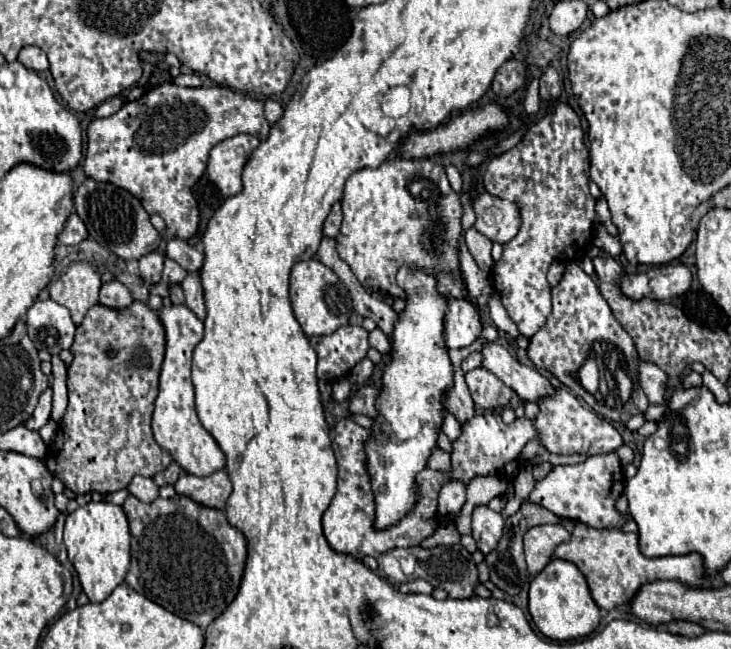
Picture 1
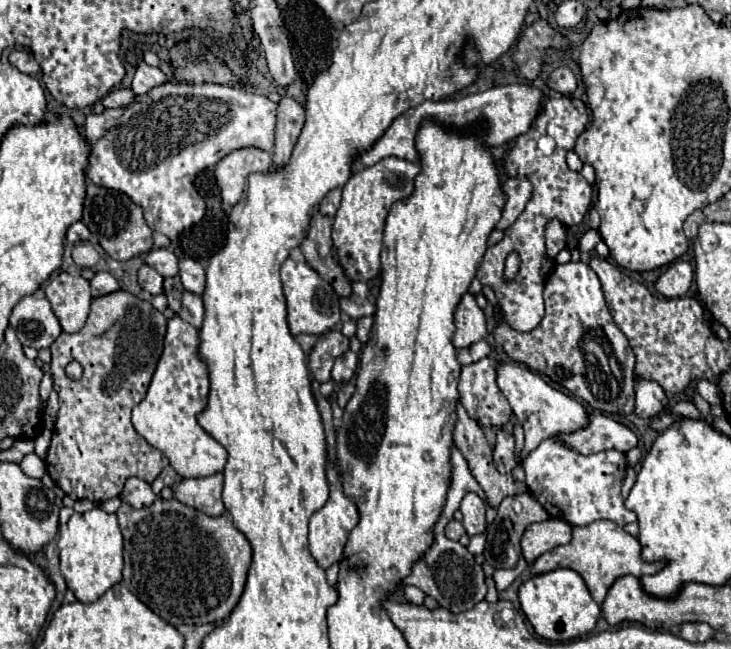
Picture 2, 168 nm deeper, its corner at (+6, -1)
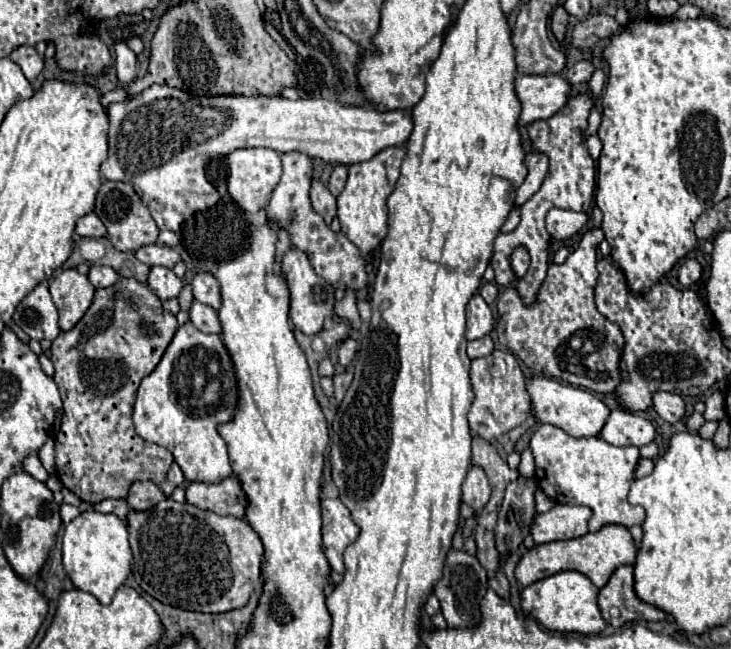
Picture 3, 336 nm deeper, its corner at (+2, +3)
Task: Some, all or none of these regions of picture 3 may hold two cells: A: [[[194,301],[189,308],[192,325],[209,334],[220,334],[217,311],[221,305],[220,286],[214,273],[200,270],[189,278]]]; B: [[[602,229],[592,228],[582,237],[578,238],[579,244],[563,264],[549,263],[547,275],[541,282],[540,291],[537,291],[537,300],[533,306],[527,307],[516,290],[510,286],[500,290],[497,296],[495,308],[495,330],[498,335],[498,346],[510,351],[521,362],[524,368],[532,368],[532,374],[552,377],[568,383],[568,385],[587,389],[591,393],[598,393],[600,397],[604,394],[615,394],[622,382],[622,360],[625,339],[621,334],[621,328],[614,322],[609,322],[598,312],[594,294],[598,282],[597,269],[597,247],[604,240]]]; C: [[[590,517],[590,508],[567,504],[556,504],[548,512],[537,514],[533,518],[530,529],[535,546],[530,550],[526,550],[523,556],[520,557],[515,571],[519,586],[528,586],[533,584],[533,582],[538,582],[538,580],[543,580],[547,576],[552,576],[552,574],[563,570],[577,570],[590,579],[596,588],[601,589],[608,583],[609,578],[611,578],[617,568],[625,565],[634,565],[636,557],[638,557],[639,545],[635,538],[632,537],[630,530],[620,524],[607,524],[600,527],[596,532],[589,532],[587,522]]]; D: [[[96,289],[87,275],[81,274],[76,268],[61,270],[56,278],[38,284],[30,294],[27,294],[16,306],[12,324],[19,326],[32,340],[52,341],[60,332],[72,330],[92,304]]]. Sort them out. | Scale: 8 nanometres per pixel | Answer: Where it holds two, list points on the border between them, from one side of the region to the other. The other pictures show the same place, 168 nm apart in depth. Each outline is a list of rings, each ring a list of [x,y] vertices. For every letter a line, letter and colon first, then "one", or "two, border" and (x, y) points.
A: two, border (194, 299), (210, 305), (216, 311)
B: one
C: two, border (588, 530), (577, 537), (547, 541), (535, 545)
D: two, border (48, 282), (49, 294), (58, 314), (58, 324), (63, 330)

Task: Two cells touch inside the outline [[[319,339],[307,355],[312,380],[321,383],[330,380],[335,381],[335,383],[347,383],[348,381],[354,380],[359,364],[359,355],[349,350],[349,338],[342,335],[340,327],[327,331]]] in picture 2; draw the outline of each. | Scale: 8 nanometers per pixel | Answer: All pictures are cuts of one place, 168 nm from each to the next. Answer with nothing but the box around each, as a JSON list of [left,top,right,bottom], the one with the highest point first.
[[307,327,349,382],[331,350,359,383]]

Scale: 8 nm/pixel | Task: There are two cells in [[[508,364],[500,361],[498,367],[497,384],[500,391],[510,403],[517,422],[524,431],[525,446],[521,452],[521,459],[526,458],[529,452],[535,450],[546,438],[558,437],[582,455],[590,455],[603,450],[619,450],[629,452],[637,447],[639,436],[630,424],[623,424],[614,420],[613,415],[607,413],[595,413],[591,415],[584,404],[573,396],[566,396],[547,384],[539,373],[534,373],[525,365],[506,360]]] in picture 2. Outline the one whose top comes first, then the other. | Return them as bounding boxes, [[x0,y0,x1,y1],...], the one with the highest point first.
[[497,360,591,459],[557,412,639,455]]

